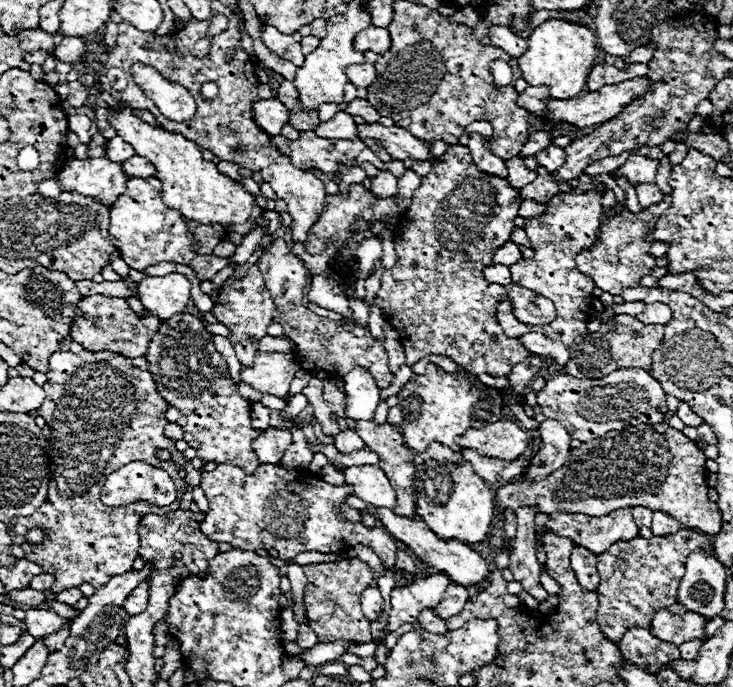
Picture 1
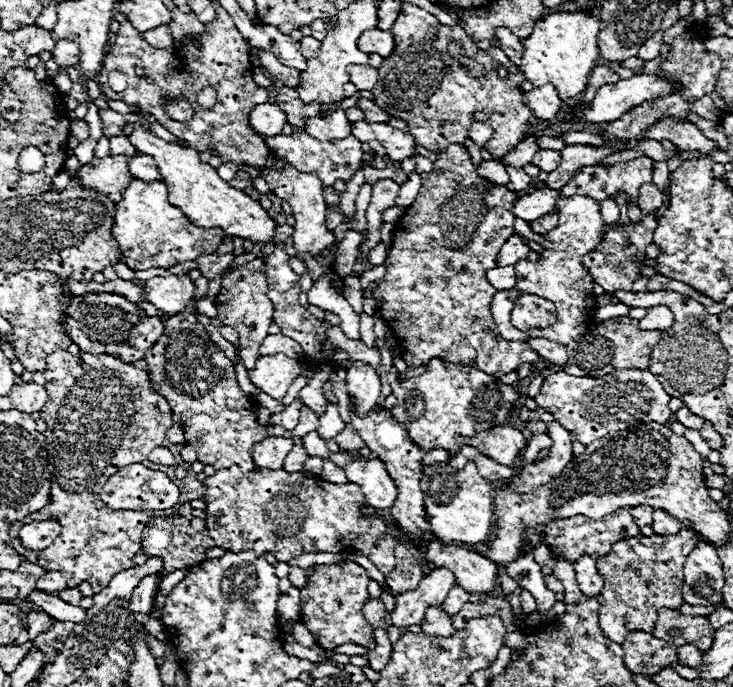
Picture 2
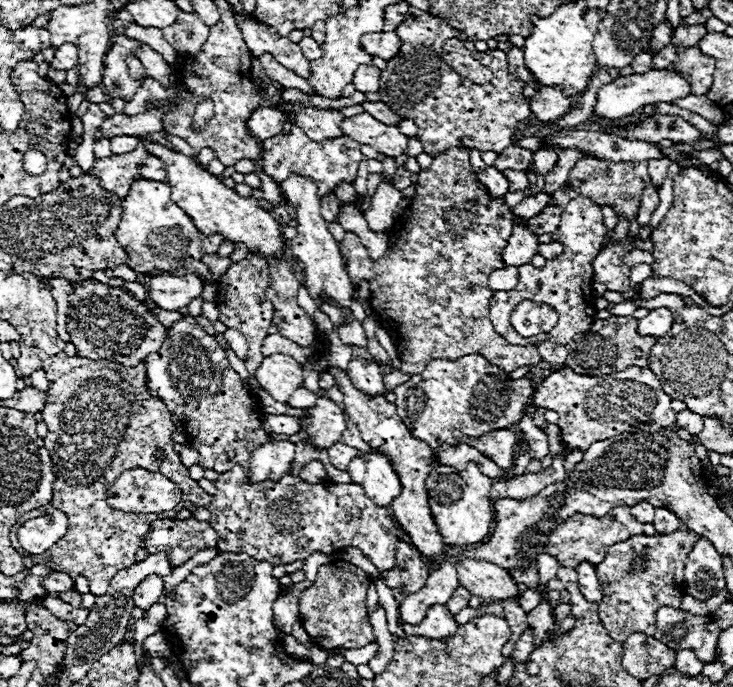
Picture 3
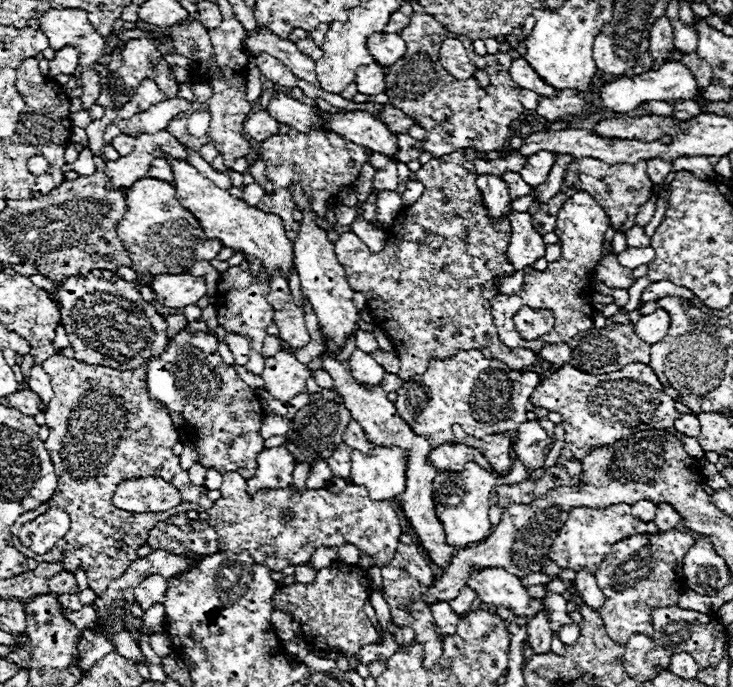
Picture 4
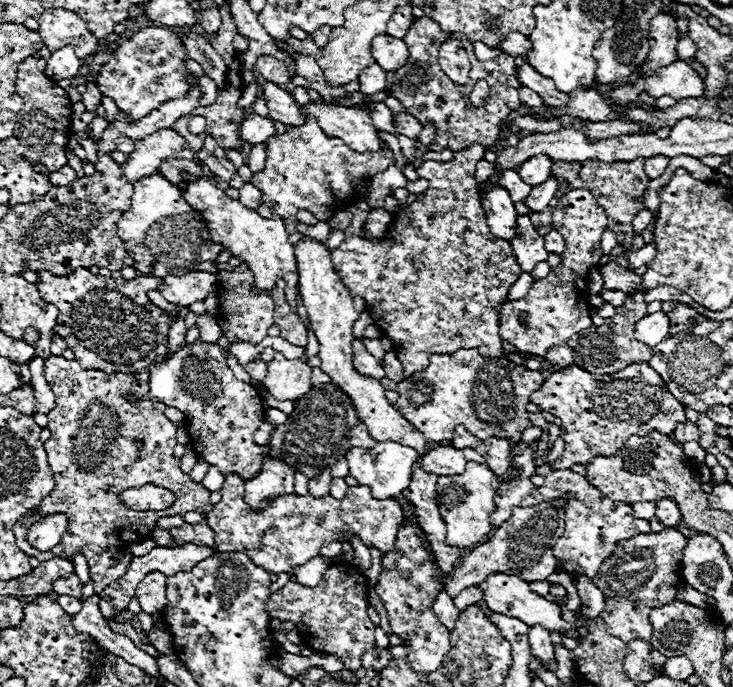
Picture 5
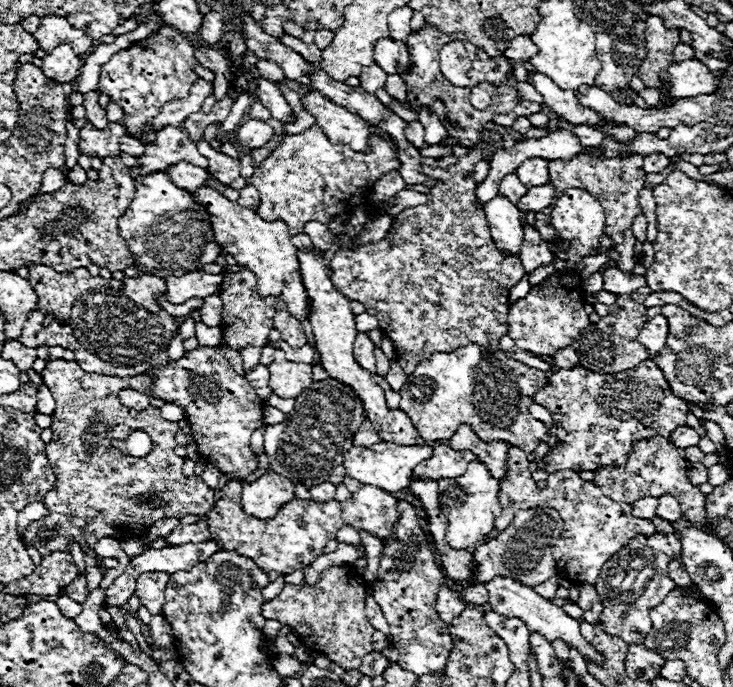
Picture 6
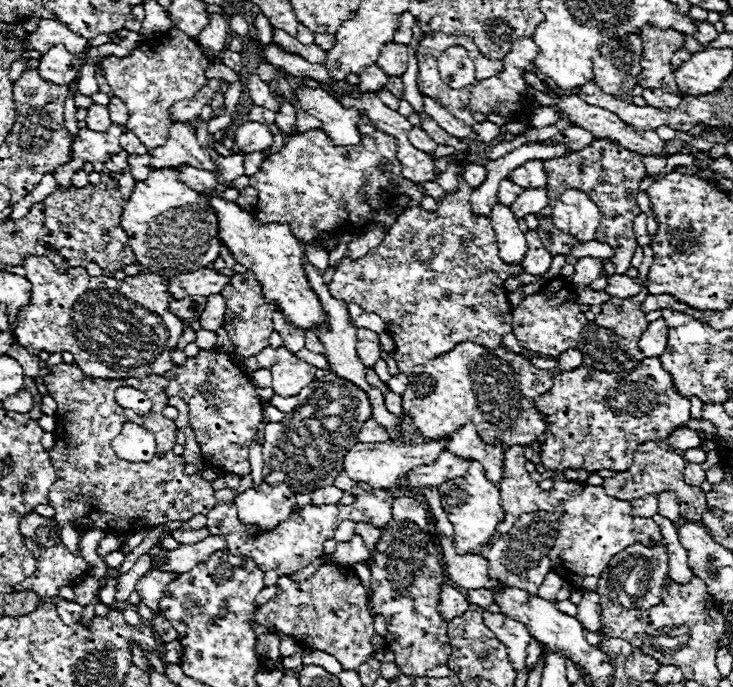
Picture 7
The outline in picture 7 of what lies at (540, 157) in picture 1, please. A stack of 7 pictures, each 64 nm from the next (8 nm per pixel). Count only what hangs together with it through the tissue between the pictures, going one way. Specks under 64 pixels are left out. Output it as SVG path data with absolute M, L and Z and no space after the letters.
M528 160L520 168L512 170L512 182L520 184L522 188L546 188L546 170L542 160Z

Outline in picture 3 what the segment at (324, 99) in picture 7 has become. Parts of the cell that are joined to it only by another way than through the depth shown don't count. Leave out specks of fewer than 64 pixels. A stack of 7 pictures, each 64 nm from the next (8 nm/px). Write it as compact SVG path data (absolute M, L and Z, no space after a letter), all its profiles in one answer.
M366 112L346 118L342 124L342 132L344 136L350 136L360 144L374 146L378 152L390 158L398 158L400 154L406 154L408 148L408 136L400 134L396 126L386 126L374 120Z

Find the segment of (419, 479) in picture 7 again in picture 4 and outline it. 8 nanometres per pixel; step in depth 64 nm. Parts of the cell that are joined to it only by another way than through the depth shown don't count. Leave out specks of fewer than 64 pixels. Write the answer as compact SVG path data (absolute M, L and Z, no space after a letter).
M442 444L442 446L432 449L430 460L436 466L436 470L460 472L466 462L476 462L476 464L480 464L480 468L494 472L494 468L488 464L488 460L476 448L470 448L464 444Z

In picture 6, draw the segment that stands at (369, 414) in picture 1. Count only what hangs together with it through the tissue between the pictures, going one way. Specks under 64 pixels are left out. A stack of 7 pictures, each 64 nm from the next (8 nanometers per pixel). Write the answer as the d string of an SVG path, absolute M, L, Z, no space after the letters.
M366 332L356 336L354 360L360 364L360 368L368 370L370 374L378 374L378 372L376 372L376 360L374 360L374 344L372 344L372 340L368 338Z

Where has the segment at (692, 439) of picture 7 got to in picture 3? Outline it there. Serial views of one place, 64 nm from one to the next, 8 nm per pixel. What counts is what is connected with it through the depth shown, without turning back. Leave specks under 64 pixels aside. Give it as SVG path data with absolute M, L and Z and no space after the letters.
M688 408L686 410L680 410L676 414L676 426L684 428L690 434L700 434L702 432L702 416L696 416Z

